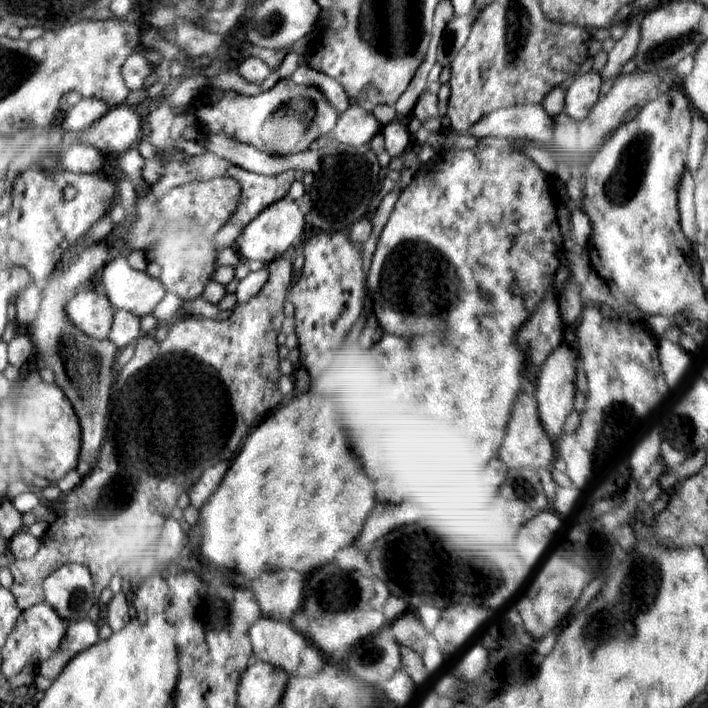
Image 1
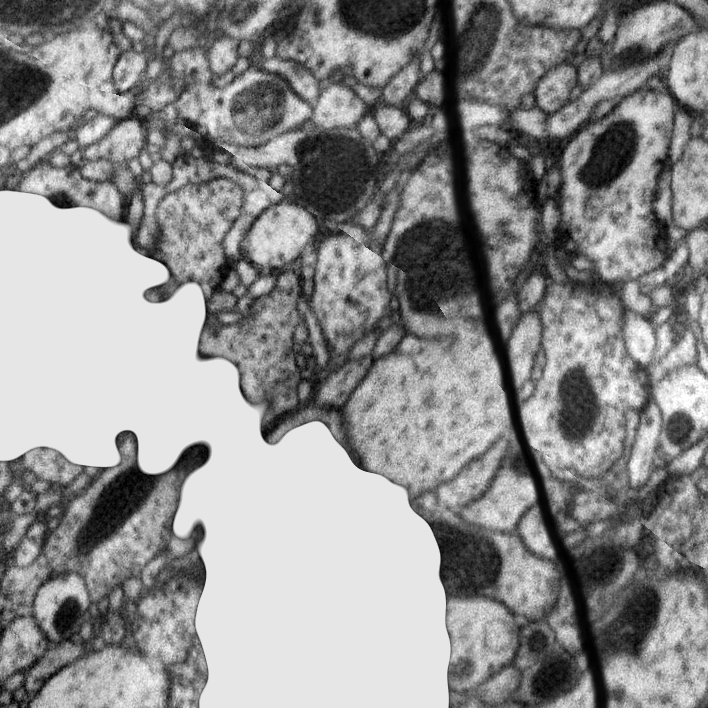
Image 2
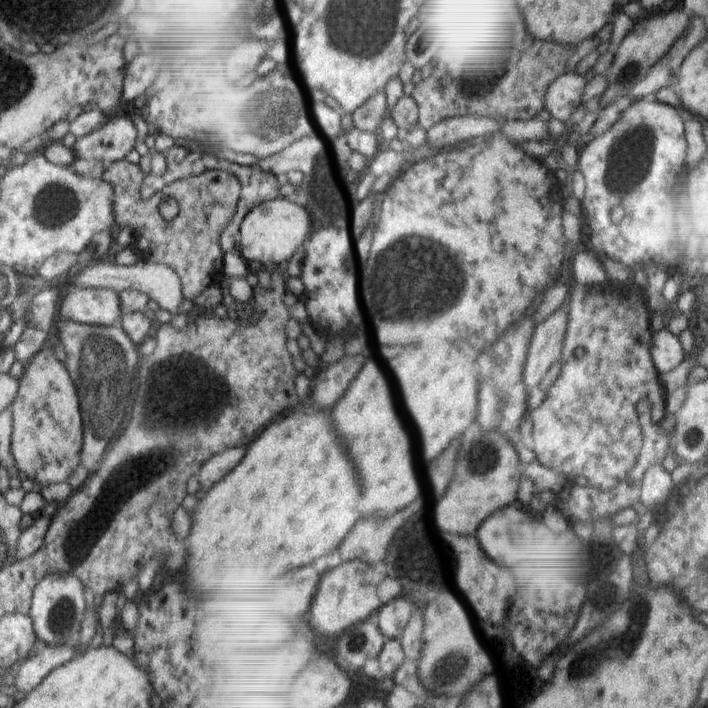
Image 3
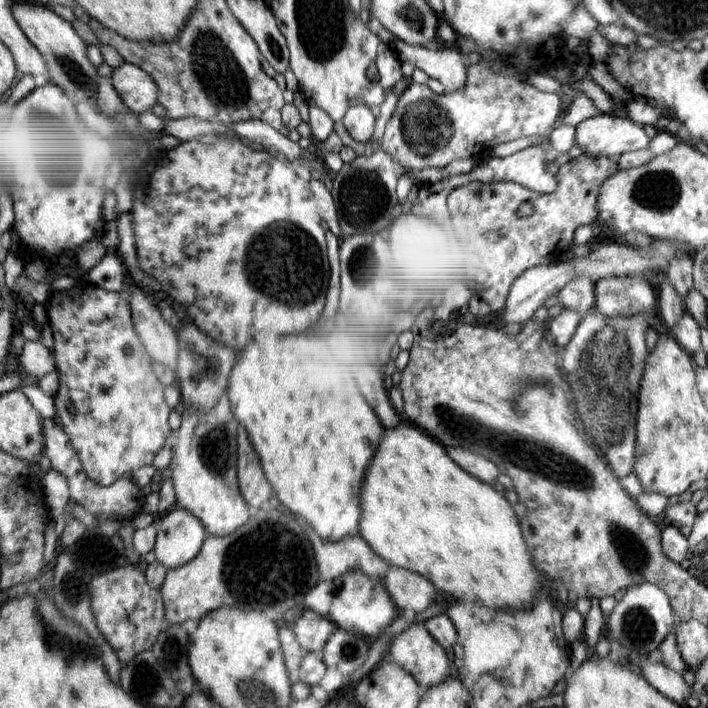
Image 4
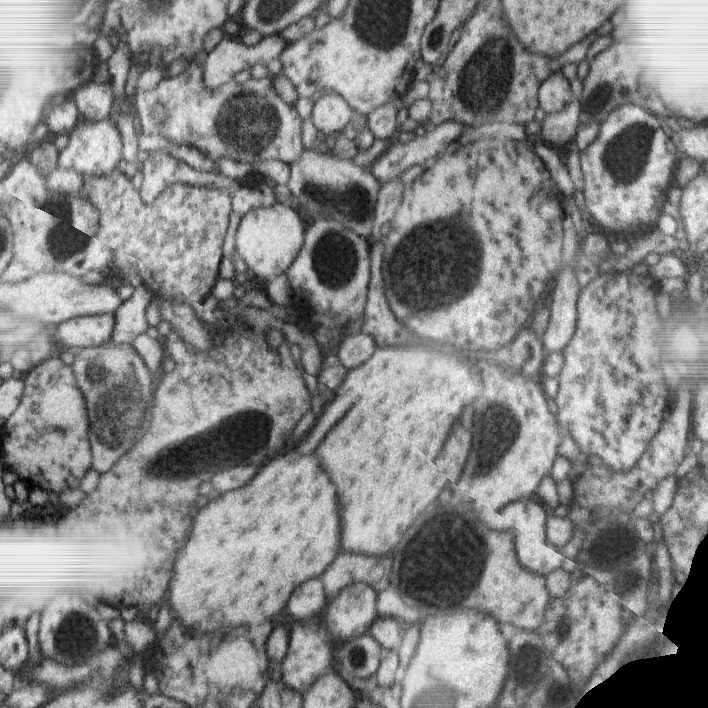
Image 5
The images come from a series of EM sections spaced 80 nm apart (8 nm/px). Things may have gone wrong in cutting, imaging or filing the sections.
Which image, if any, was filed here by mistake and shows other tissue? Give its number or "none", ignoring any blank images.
none

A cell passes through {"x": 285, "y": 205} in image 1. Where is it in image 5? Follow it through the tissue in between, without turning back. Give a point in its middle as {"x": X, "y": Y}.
{"x": 270, "y": 240}

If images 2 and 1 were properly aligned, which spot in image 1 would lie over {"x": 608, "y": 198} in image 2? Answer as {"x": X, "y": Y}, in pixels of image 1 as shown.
{"x": 638, "y": 217}

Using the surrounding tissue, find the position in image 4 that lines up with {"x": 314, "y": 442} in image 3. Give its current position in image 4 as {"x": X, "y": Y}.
{"x": 388, "y": 443}

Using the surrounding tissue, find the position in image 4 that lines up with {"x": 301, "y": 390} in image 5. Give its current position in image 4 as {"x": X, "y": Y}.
{"x": 403, "y": 379}

